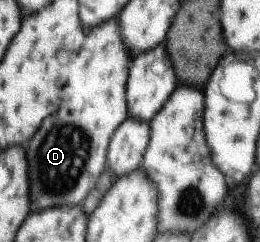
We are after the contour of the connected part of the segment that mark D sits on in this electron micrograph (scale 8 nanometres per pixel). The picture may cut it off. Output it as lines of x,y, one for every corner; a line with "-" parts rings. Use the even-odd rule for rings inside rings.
109,19
97,27
89,29
89,39
93,43
85,43
79,61
75,63
73,79
69,79
69,87
65,91
65,101
61,109
45,119
41,125
41,131
31,139
27,147
27,159
29,159
29,185
33,191
33,209
45,211
51,207
63,207
63,205
84,205
89,193
95,189
97,181
108,169
109,144
117,129
129,118
128,77
134,56
129,47
125,45
123,33
121,33
121,19

